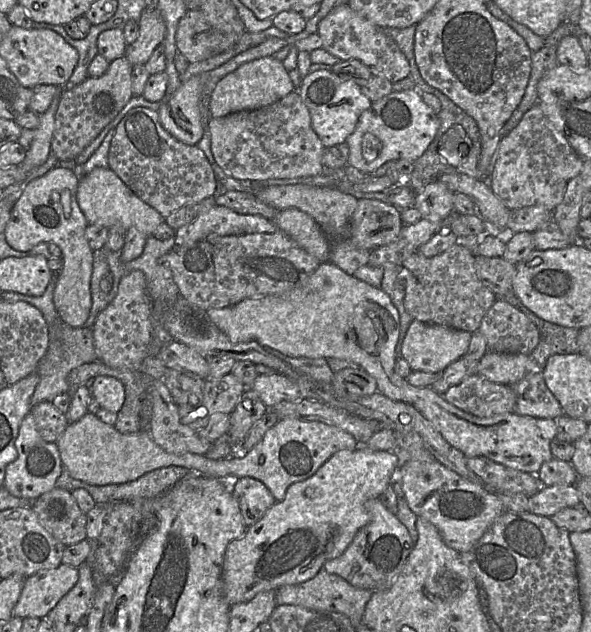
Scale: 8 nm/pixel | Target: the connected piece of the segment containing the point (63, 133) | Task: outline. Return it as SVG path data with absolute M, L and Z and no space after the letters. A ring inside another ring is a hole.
M123 56L112 62L101 77L88 77L82 83L64 88L55 114L51 152L59 161L69 161L79 154L99 135L132 98L133 65Z

